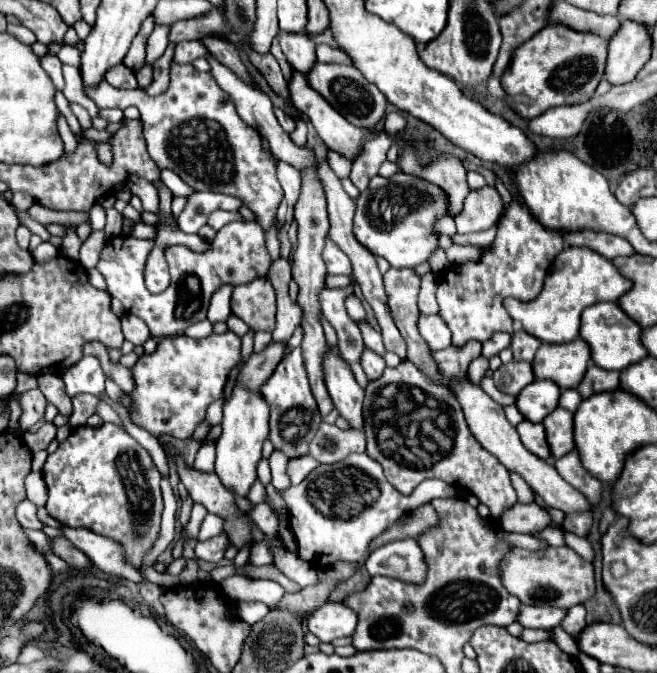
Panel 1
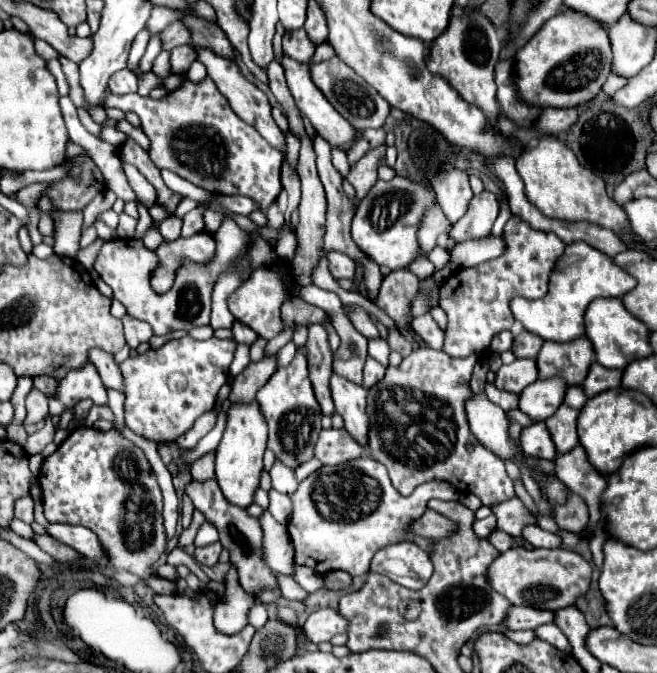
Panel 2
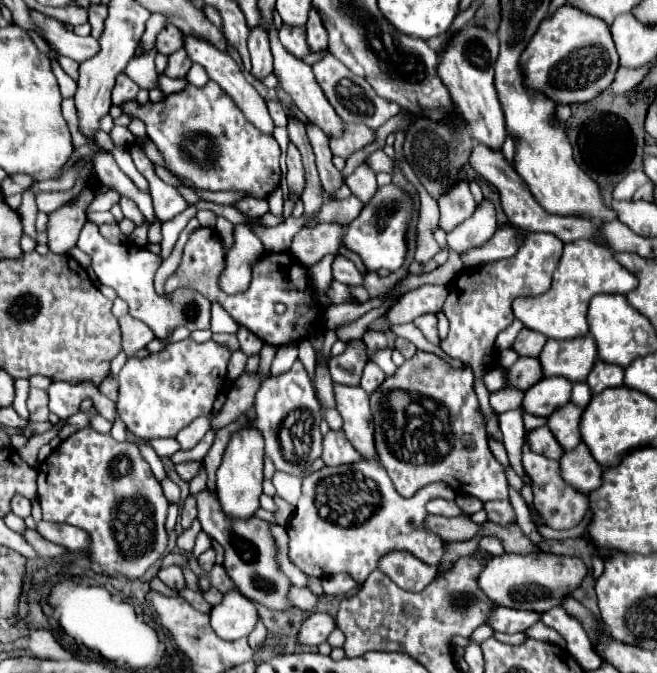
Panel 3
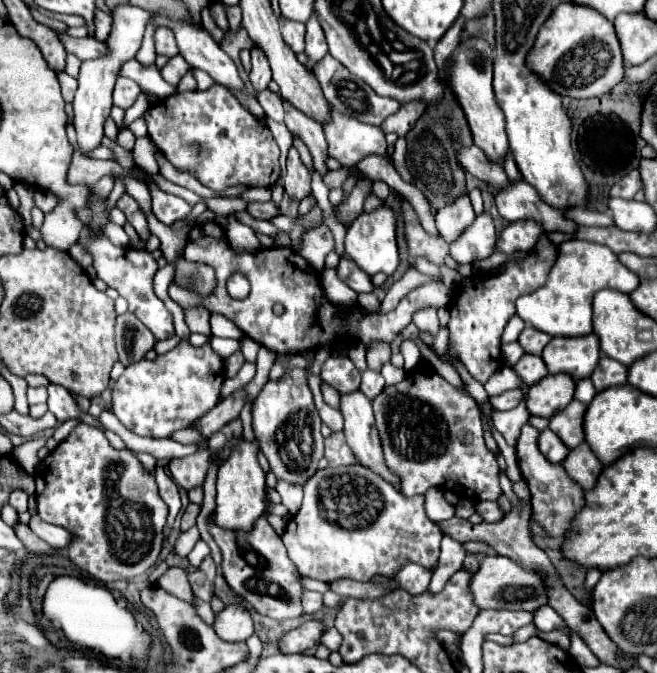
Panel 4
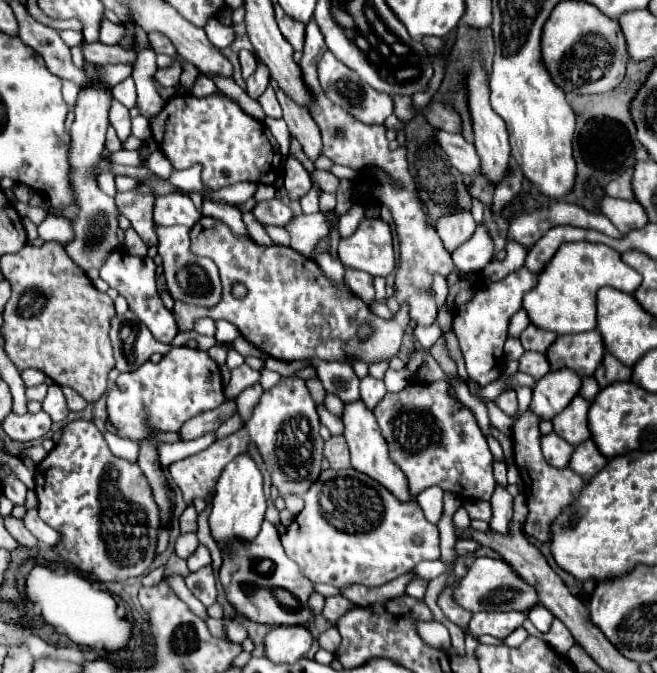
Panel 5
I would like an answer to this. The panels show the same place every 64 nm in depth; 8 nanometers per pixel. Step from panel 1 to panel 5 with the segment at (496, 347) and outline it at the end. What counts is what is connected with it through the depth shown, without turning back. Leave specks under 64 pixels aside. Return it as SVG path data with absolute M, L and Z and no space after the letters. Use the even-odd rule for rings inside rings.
M516 312L510 320L510 336L518 336L526 328L526 324L530 324L528 314L526 312Z

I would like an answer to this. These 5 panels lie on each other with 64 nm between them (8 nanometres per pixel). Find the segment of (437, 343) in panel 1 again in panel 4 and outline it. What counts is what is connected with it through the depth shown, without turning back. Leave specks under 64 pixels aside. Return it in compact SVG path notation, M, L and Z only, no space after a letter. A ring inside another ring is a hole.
M422 308L418 312L414 312L412 322L426 332L438 334L438 316L436 316L436 308Z

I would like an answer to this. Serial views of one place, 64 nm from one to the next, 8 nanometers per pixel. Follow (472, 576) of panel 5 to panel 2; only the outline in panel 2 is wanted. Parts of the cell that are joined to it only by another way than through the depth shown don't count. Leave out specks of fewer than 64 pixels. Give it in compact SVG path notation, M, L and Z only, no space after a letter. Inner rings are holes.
M510 548L500 554L488 568L488 584L502 594L512 606L530 606L540 610L558 610L574 606L590 586L590 564L570 550L524 550Z

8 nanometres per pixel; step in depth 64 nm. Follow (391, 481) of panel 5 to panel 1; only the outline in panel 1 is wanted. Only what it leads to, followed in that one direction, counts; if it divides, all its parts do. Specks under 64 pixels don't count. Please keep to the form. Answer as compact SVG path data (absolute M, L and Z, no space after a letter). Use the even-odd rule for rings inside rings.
M330 348L326 354L326 388L330 398L340 412L342 418L348 420L350 428L362 430L364 416L362 416L362 400L364 388L360 388L348 368L348 364L338 356L338 348Z

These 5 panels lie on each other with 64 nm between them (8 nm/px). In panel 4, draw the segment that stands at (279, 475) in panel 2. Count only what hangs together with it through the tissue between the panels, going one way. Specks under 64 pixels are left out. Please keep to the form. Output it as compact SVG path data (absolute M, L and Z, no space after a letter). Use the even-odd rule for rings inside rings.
M282 480L276 486L278 494L282 496L282 504L288 508L288 512L294 516L302 504L302 488L294 488L294 484L282 484Z

